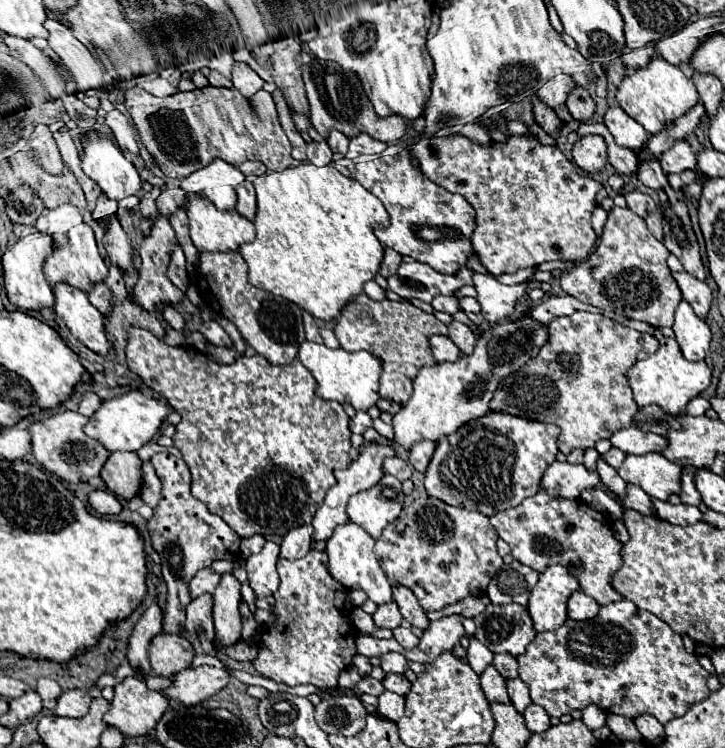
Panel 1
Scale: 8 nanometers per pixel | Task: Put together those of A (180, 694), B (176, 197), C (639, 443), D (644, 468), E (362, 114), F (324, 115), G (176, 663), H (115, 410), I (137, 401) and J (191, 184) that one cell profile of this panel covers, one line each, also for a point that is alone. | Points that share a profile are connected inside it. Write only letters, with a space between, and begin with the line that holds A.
A
B
C
D
E F
G
H I
J

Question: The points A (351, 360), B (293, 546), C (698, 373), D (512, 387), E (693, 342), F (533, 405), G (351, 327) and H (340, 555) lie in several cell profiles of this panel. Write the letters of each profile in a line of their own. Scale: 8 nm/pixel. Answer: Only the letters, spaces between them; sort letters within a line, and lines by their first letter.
A
B
C
D F
E
G
H

